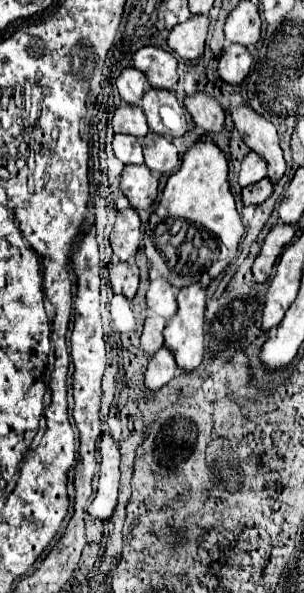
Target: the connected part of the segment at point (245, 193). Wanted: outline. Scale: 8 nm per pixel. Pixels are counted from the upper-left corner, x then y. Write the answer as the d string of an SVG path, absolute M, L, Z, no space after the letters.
M262 179L262 181L254 183L254 185L244 187L242 193L240 193L244 205L260 205L260 203L264 203L270 195L272 195L272 185L270 185L266 179Z

